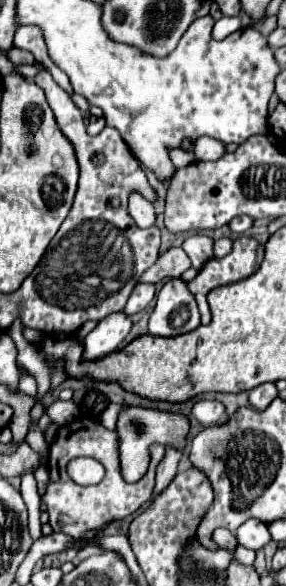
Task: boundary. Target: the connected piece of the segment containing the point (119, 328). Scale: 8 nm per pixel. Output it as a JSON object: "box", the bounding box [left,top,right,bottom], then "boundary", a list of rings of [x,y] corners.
{"box":[84,312,132,360],"boundary":[[[112,312],[96,324],[96,328],[84,338],[84,356],[86,360],[98,360],[108,352],[118,350],[120,342],[128,336],[132,328],[132,318],[128,314]]]}

